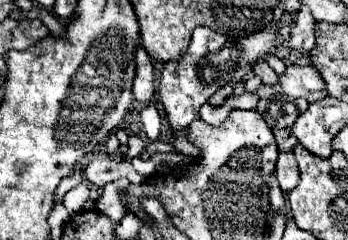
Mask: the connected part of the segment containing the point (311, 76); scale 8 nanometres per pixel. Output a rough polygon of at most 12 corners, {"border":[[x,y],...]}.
{"border":[[312,65],[288,67],[276,87],[260,85],[260,97],[284,93],[308,103],[328,95]]}

